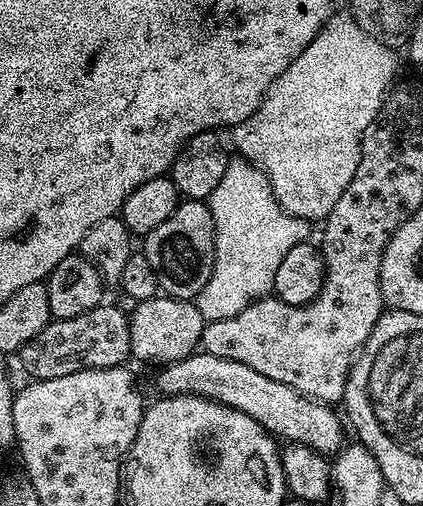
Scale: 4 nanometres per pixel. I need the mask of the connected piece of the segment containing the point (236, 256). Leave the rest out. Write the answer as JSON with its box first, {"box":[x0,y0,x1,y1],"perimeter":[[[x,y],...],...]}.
{"box":[193,158,312,321],"perimeter":[[[242,158],[228,159],[225,178],[206,199],[215,223],[215,261],[209,282],[193,297],[204,321],[233,318],[255,300],[272,295],[277,270],[293,246],[312,239],[312,221],[284,212],[277,202],[267,173]]]}

